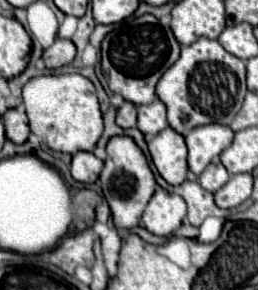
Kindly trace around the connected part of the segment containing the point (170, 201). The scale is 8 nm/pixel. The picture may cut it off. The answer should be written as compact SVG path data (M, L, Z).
M158 186L154 196L144 208L142 226L156 236L170 236L176 228L180 228L184 216L186 202L182 202L182 196L166 192L164 188Z

